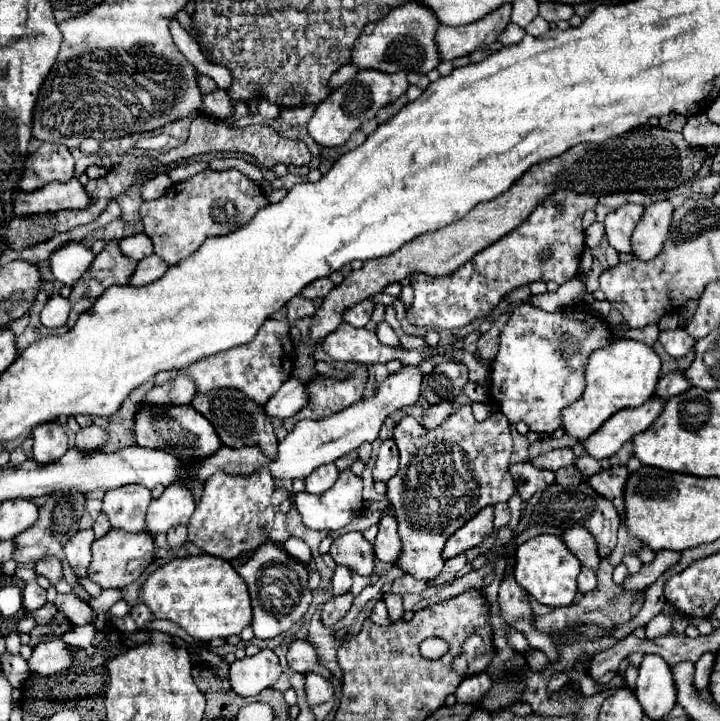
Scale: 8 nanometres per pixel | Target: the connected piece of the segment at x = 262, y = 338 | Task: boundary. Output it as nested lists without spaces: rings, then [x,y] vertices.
[[[268,319],[260,327],[260,331],[252,343],[234,347],[232,351],[222,351],[220,355],[210,355],[208,359],[200,359],[198,363],[192,363],[192,367],[186,367],[180,371],[164,371],[164,373],[156,375],[154,381],[156,381],[156,385],[162,385],[168,379],[186,375],[186,377],[194,379],[198,395],[206,395],[214,389],[238,389],[246,397],[256,401],[258,405],[264,405],[268,401],[268,397],[272,397],[284,385],[284,381],[290,377],[290,371],[294,365],[292,351],[294,351],[294,345],[290,339],[288,323]]]

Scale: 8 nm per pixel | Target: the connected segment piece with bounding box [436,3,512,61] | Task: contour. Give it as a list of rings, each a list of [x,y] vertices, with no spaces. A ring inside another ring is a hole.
[[[504,3],[496,11],[488,13],[486,17],[470,25],[460,25],[460,27],[440,25],[436,33],[436,43],[440,47],[442,59],[452,61],[456,57],[470,55],[480,47],[492,45],[510,23],[510,13],[512,13],[512,3]]]

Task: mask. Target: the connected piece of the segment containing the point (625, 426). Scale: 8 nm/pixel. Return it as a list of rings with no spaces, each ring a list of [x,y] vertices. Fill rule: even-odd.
[[[652,395],[648,403],[636,409],[618,411],[616,415],[612,415],[612,419],[608,419],[608,423],[604,423],[604,427],[600,427],[600,431],[596,431],[596,435],[592,435],[592,439],[588,439],[588,443],[582,443],[584,449],[596,459],[612,457],[636,433],[646,431],[662,413],[664,405],[666,399]]]

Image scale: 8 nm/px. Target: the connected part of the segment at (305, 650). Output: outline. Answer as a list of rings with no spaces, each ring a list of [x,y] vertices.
[[[294,641],[288,649],[288,653],[292,653],[292,657],[288,659],[288,665],[298,671],[298,673],[320,673],[324,677],[324,673],[328,673],[328,669],[318,661],[316,657],[316,649],[312,643],[308,641]]]

